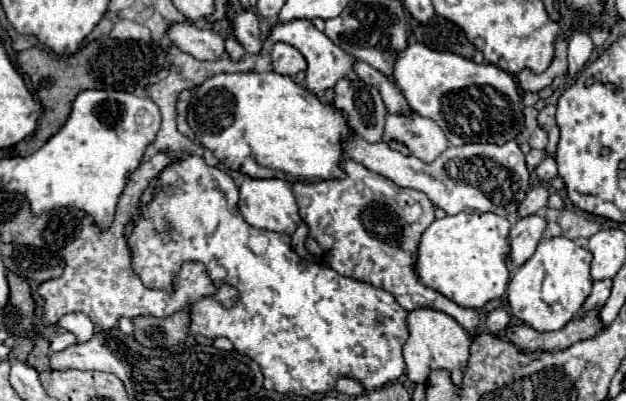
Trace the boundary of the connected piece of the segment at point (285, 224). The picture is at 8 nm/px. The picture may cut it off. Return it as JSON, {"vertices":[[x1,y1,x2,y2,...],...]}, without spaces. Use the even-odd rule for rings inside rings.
{"vertices":[[245,177,243,185,239,187,239,211,247,225,257,229,287,233,287,235,293,235,299,223,303,221,299,215,295,195,291,191,291,183,281,179,247,179]]}

